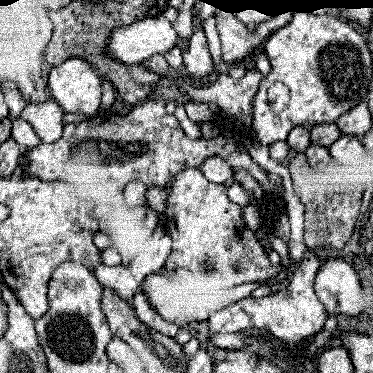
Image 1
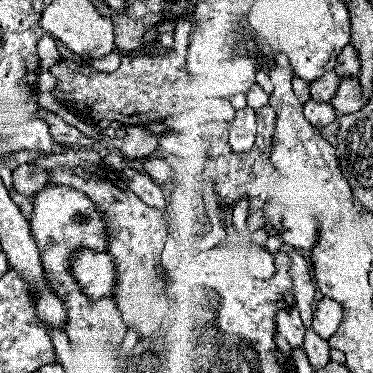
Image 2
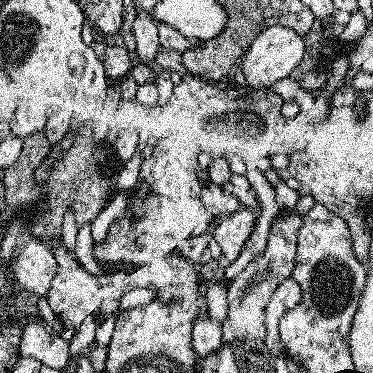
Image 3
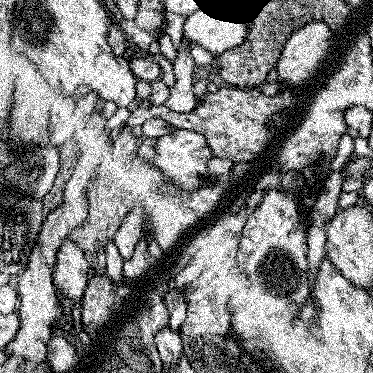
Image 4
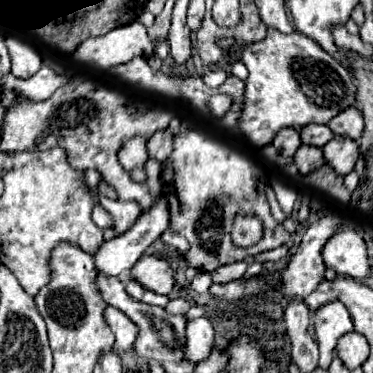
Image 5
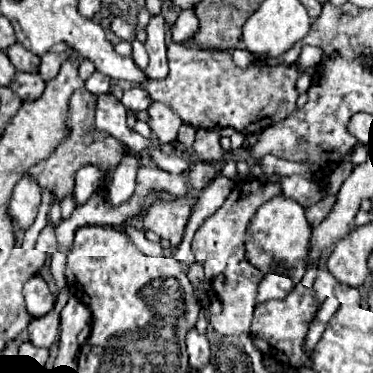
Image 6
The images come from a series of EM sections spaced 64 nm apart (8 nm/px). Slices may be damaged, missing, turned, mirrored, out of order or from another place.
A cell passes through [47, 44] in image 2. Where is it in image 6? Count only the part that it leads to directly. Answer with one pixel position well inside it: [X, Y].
[311, 56]

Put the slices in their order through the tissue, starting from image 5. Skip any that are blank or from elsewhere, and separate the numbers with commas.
5, 1, 3, 4, 6, 2

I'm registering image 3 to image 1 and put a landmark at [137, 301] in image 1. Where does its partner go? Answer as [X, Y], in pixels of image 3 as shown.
[265, 240]

